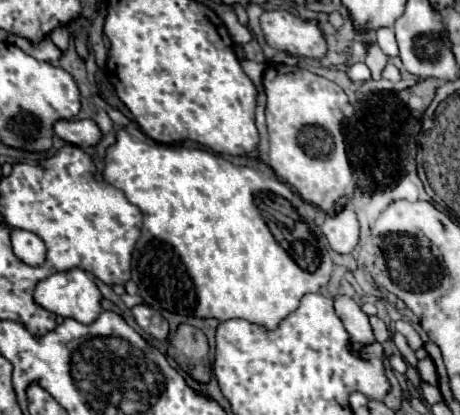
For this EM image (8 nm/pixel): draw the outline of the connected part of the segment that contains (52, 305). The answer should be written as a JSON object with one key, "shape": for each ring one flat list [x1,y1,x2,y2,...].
{"shape":[[79,268,51,274,47,280,39,282,37,290,35,290,35,302,41,308,45,308,49,312,55,312,63,318,73,318,81,324,95,322,95,318,103,312,101,300,103,300,103,296,101,296,101,290,97,288,95,280,85,270,79,270]]}

